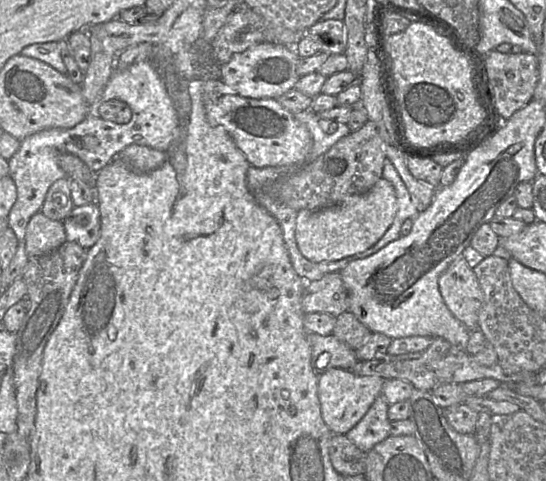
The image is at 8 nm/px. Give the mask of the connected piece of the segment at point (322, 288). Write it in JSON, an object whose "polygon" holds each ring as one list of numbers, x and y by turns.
{"polygon":[[340,272,328,273,320,280,306,282,301,298,305,314,326,312,339,316,349,309,349,298]]}

